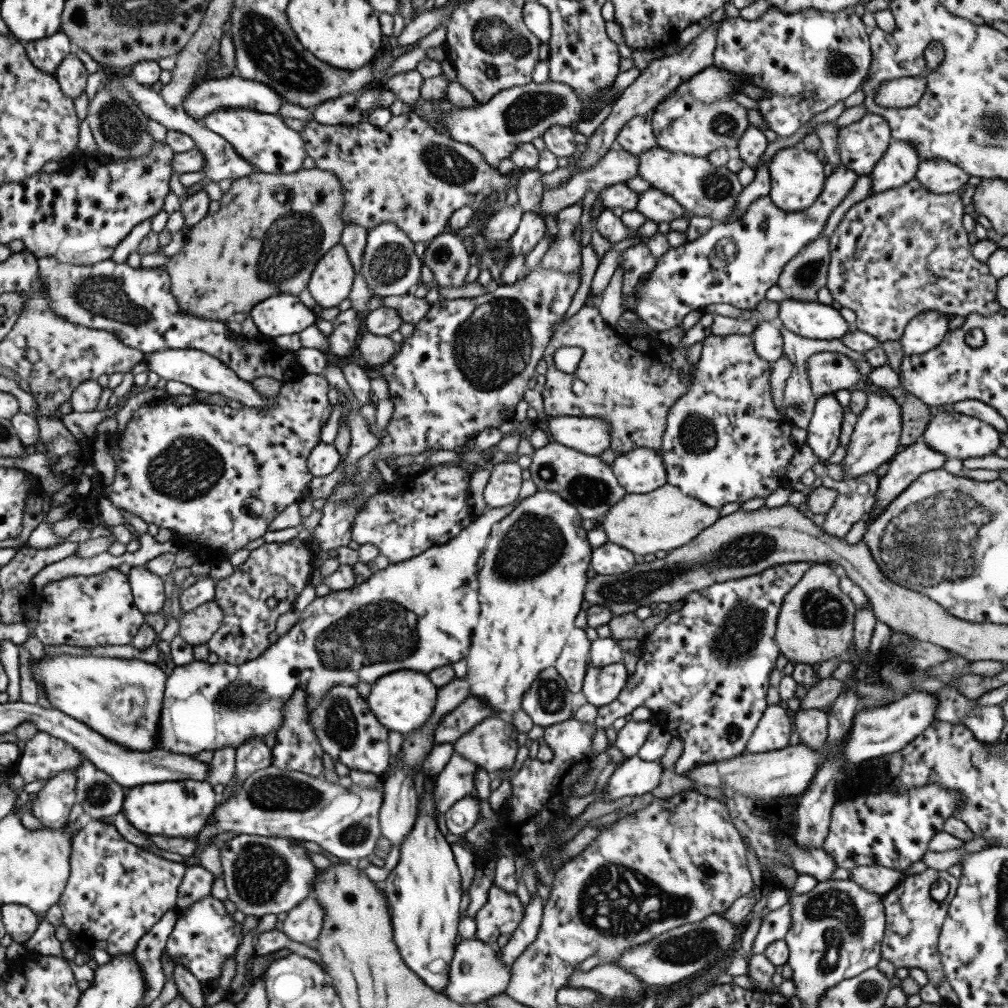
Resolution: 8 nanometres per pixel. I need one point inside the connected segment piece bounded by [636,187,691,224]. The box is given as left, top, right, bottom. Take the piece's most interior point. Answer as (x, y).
(654, 204)

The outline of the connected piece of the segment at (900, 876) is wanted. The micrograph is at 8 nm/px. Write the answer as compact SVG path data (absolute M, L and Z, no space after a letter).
M880 865L856 866L849 872L852 881L881 896L890 892L906 877L903 871Z

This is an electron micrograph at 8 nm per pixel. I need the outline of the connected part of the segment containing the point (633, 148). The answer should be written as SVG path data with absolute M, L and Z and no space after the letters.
M638 115L628 120L616 136L616 145L634 155L648 151L650 147L656 147L657 140L653 134L653 121L650 115Z

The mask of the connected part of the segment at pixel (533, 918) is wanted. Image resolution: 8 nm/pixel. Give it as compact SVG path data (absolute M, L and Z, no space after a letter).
M539 895L530 896L524 916L512 934L511 941L498 951L499 958L507 966L512 965L526 951L528 945L537 940L536 936L540 930L542 914L543 900Z

